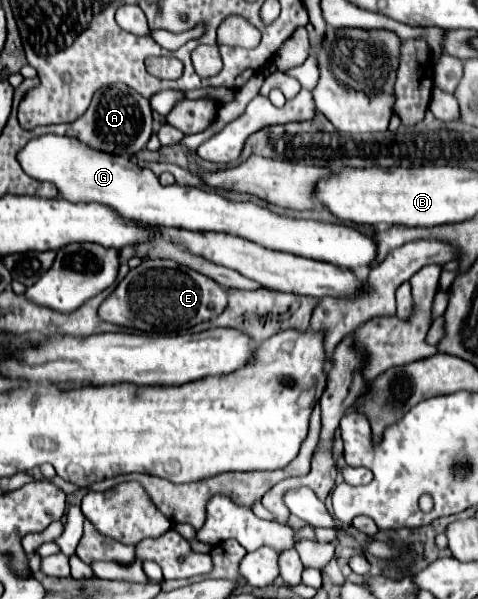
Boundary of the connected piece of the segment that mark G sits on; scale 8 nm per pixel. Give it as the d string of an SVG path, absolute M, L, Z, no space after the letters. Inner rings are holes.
M43 135L33 139L17 153L17 161L29 177L55 183L61 197L81 203L105 203L117 209L123 217L135 221L149 221L155 225L199 233L213 231L245 237L247 241L273 251L329 261L333 265L341 265L343 269L373 267L379 253L377 241L373 241L373 237L367 237L349 225L277 215L253 201L231 201L215 191L205 191L199 187L179 183L161 185L151 169L139 167L125 157L109 157L107 153L85 149L85 145L79 145L79 141L73 137Z

